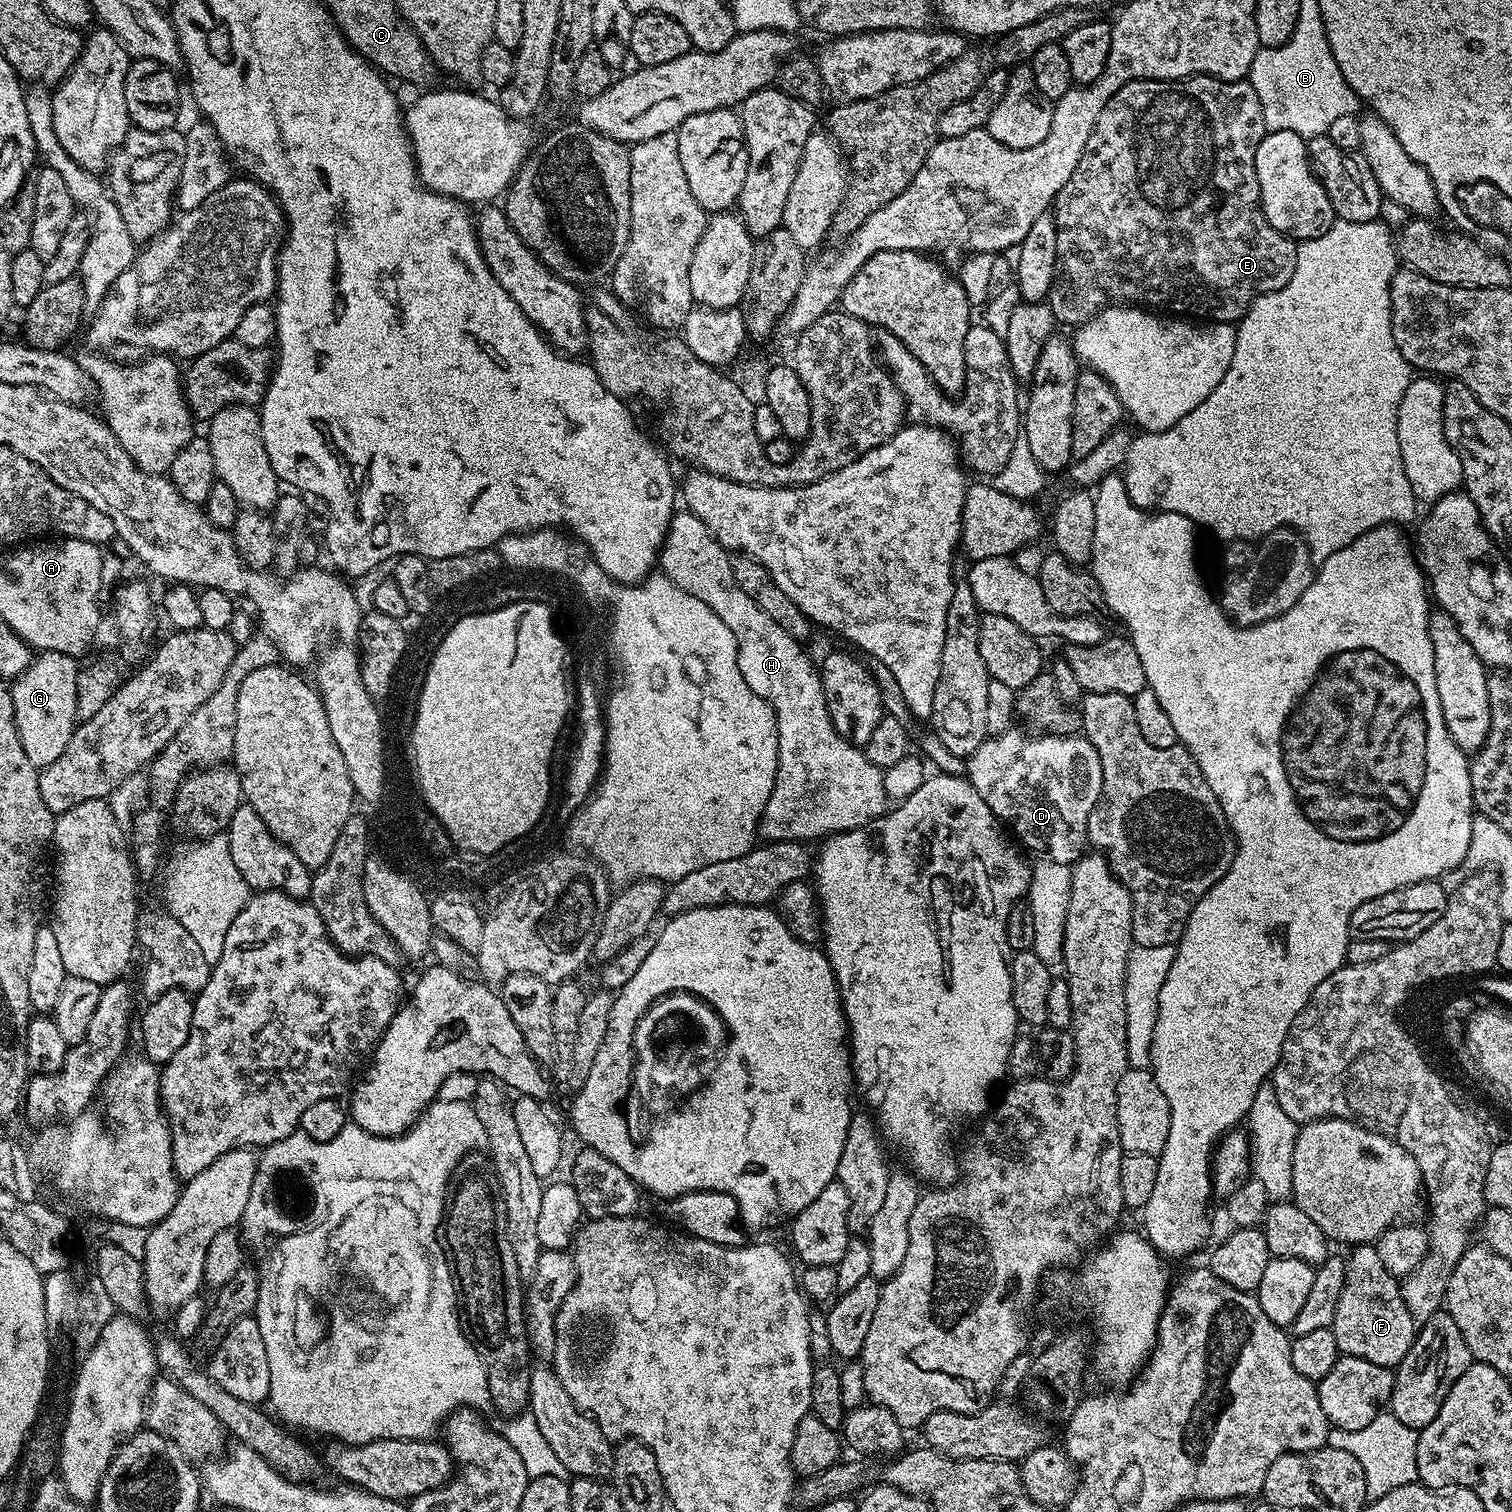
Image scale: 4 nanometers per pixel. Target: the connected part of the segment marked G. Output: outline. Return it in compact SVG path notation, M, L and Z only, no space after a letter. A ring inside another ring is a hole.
M40 652L27 670L11 681L14 722L18 730L18 738L22 742L22 750L26 750L26 758L30 758L30 762L37 770L50 766L50 762L56 761L62 755L62 750L66 750L72 733L76 730L78 723L76 683L82 675L81 669L76 669L76 664L78 660L75 656L67 656L61 652Z

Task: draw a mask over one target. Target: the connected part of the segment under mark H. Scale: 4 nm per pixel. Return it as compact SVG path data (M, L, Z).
M680 511L673 515L668 533L664 536L664 544L658 557L659 571L682 590L686 590L686 594L694 594L694 598L706 602L706 606L710 606L710 610L714 610L714 614L718 614L718 618L722 618L722 622L730 626L730 634L734 634L736 639L738 670L746 686L750 686L754 694L768 701L776 715L780 765L776 771L770 802L766 802L764 818L758 829L759 835L768 842L819 841L831 836L833 832L849 832L885 815L890 808L888 788L884 785L885 773L868 761L863 747L851 744L838 734L838 730L834 730L834 722L830 722L830 710L826 706L826 694L820 681L820 669L815 663L812 665L811 658L804 653L805 645L795 640L786 630L782 630L782 626L778 626L778 622L774 622L774 618L770 618L770 614L759 608L754 598L750 598L750 594L746 594L746 590L736 584L732 573L732 556L728 549L717 542L714 534L710 534L708 527L693 512Z

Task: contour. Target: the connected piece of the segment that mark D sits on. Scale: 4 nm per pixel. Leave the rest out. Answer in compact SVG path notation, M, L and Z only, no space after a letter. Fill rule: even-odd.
M1011 726L1000 736L989 736L984 740L975 754L967 757L966 778L971 781L974 790L982 794L982 802L990 806L996 819L1025 849L1033 848L1040 852L1036 854L1043 854L1059 864L1075 865L1089 847L1090 814L1100 801L1102 762L1098 762L1098 750L1094 750L1083 734L1046 736L1019 732L1017 728Z

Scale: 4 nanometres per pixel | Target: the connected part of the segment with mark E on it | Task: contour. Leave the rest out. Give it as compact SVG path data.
M1199 75L1186 76L1182 80L1133 79L1126 86L1122 86L1122 90L1118 90L1118 94L1114 94L1110 102L1106 102L1102 114L1098 114L1098 122L1094 122L1094 130L1086 142L1086 150L1082 150L1082 158L1078 158L1078 166L1074 166L1074 174L1070 174L1070 182L1066 182L1062 190L1058 190L1050 212L1052 219L1056 221L1058 258L1056 277L1046 302L1057 325L1085 324L1109 301L1135 302L1152 310L1167 310L1172 314L1187 314L1189 317L1201 316L1204 319L1201 321L1204 322L1232 324L1244 317L1256 297L1282 290L1282 286L1286 286L1286 282L1290 282L1294 274L1297 241L1274 230L1260 204L1256 151L1264 135L1266 129L1262 102L1258 102L1258 94L1254 94L1254 86L1248 83L1247 79L1218 80L1214 76Z

